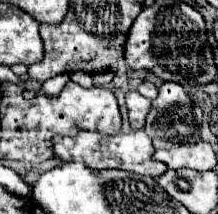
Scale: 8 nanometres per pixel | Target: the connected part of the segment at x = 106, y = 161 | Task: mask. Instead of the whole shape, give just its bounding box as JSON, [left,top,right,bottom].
[52,131,166,177]

